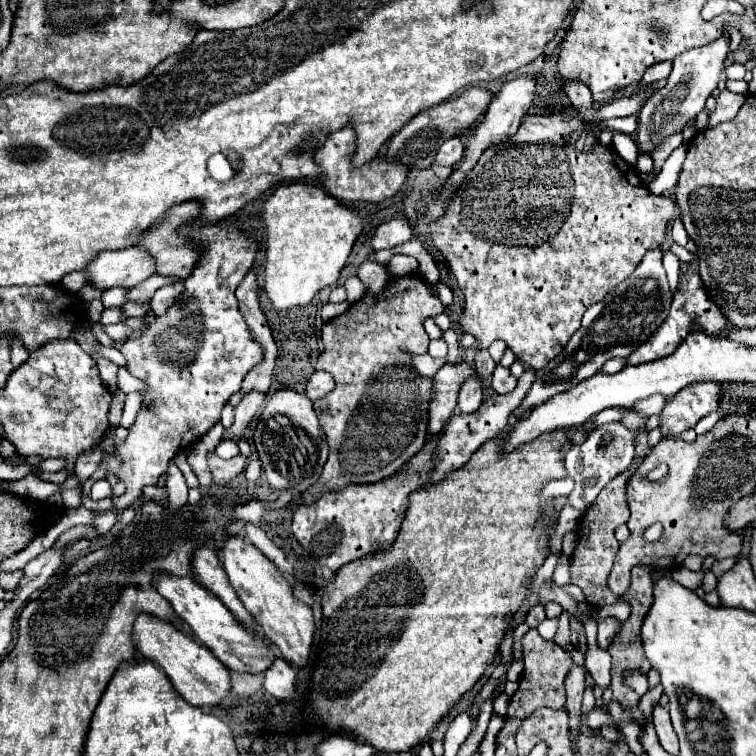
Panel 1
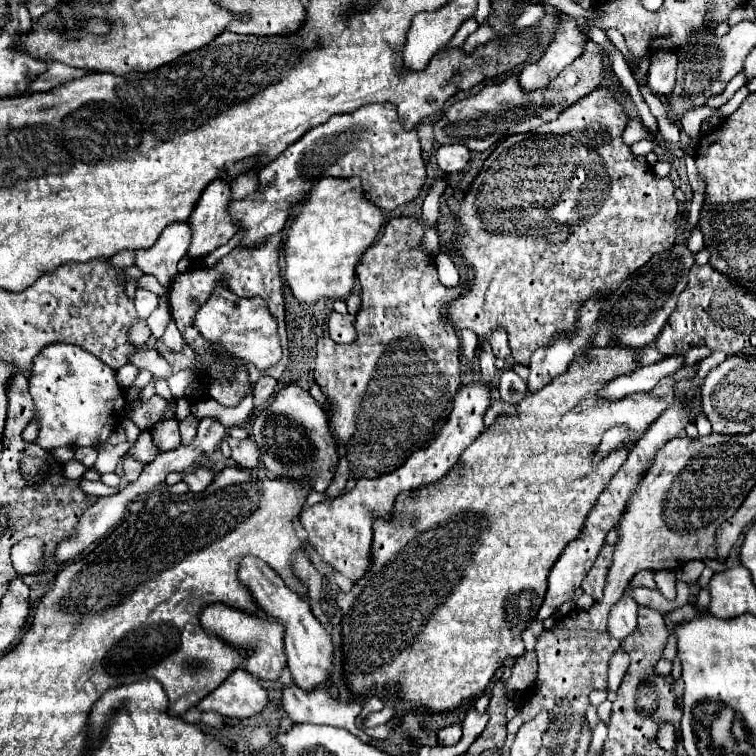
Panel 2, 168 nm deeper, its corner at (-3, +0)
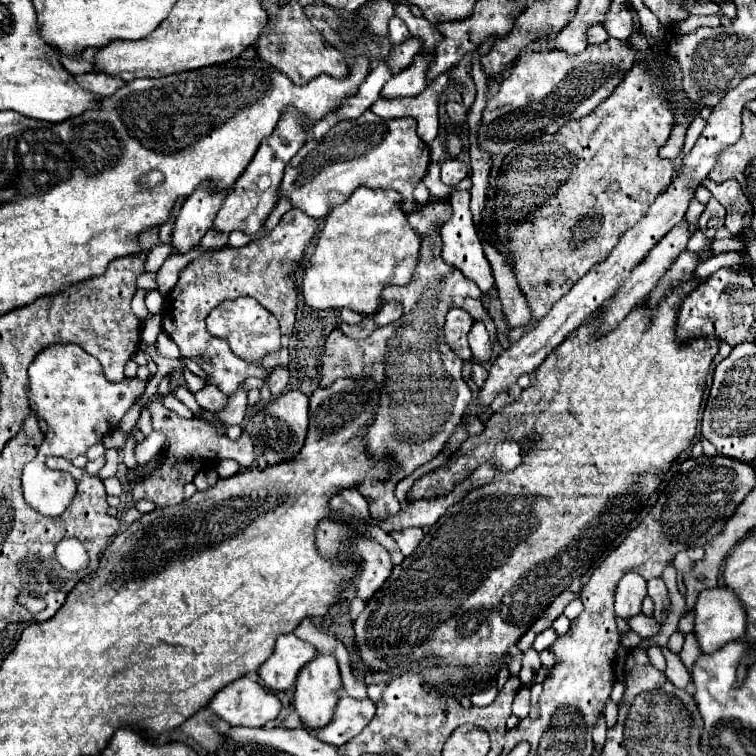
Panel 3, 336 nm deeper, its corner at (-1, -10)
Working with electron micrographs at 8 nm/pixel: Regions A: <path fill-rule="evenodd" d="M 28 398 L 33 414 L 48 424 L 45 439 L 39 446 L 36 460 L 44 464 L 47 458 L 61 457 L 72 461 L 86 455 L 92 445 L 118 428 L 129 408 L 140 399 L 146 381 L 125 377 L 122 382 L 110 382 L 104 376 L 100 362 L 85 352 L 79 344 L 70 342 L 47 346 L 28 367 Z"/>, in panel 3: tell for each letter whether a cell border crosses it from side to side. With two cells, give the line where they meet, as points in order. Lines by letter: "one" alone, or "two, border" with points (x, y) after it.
A: one

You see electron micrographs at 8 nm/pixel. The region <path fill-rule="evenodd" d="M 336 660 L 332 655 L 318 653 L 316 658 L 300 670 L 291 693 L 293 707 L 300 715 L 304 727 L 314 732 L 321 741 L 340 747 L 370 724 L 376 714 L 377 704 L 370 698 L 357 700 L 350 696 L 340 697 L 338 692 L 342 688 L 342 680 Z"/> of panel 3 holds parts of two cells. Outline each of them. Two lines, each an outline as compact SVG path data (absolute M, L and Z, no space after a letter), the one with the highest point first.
M318 653L316 658L306 664L298 674L295 682L293 695L293 707L300 715L300 720L305 728L311 732L316 729L324 728L324 725L332 721L333 713L340 699L340 688L342 688L342 680L338 669L336 657L329 654Z
M340 697L332 721L324 728L316 729L314 734L327 744L343 746L370 724L376 709L377 704L370 698Z

